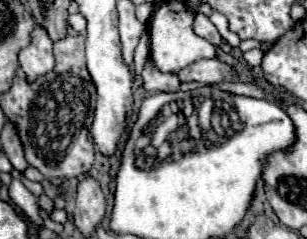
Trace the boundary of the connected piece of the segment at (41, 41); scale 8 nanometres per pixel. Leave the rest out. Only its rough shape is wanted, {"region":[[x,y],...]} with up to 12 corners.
{"region":[[35,26],[19,52],[27,82],[55,68],[53,42]]}

